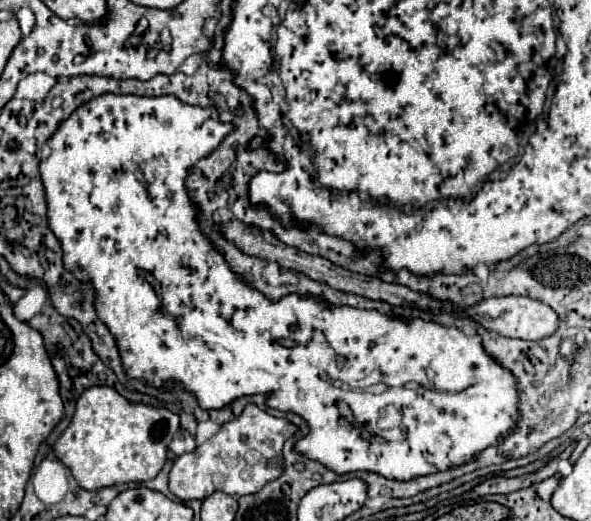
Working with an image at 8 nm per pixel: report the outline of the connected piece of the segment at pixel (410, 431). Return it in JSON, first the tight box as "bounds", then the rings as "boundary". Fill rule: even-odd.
{"bounds":[40,95,518,481],"boundary":[[[100,95],[94,97],[92,101],[80,105],[66,121],[60,123],[58,131],[50,137],[48,145],[52,149],[50,157],[40,163],[40,175],[46,191],[46,203],[48,203],[48,227],[54,231],[56,239],[62,243],[64,251],[64,267],[76,277],[82,279],[82,283],[90,283],[94,287],[94,309],[98,319],[110,329],[114,335],[124,371],[130,379],[140,379],[146,381],[148,385],[162,387],[164,381],[174,381],[180,389],[192,393],[202,409],[222,409],[230,405],[234,399],[246,397],[246,395],[266,395],[266,405],[276,407],[284,413],[296,413],[308,423],[308,435],[296,441],[294,451],[302,453],[308,459],[314,459],[322,463],[324,467],[330,467],[334,473],[354,473],[354,471],[372,471],[378,473],[386,479],[394,481],[410,481],[416,477],[432,475],[438,471],[446,471],[450,467],[458,467],[462,463],[468,463],[476,459],[478,451],[484,451],[486,447],[494,447],[506,439],[516,427],[518,419],[518,381],[506,367],[502,367],[492,355],[488,355],[482,347],[480,335],[466,335],[456,327],[446,327],[436,321],[424,321],[420,317],[394,317],[394,315],[384,315],[376,309],[354,309],[350,305],[342,307],[330,307],[324,299],[318,299],[314,295],[298,295],[290,293],[284,295],[280,301],[270,301],[264,293],[254,289],[248,281],[244,281],[238,273],[234,273],[224,259],[222,251],[214,247],[214,243],[200,231],[198,223],[198,207],[192,203],[188,189],[186,189],[186,179],[190,171],[196,167],[200,159],[210,155],[222,139],[234,131],[232,123],[222,123],[218,117],[218,111],[214,107],[196,107],[196,105],[186,105],[174,95],[160,95],[160,97],[140,97],[140,95]],[[436,361],[444,361],[444,371],[440,381],[430,381],[426,375],[428,369],[434,371]],[[380,401],[388,401],[396,405],[404,419],[400,427],[382,431],[378,429],[376,421],[380,415]]]}

